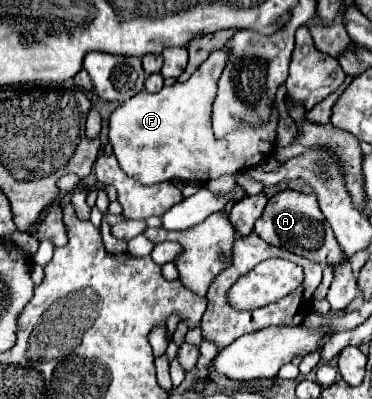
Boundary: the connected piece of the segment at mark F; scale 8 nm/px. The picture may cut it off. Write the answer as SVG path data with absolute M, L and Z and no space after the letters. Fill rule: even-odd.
M224 49L212 51L186 83L162 87L158 93L142 91L122 103L110 115L108 143L114 149L120 169L128 177L144 185L170 181L174 177L208 181L226 173L236 173L240 169L246 171L258 165L268 153L272 153L272 145L276 145L276 109L272 111L268 125L242 125L240 129L228 133L224 139L214 137L210 127L210 111L216 97L216 81L224 69L224 61Z

